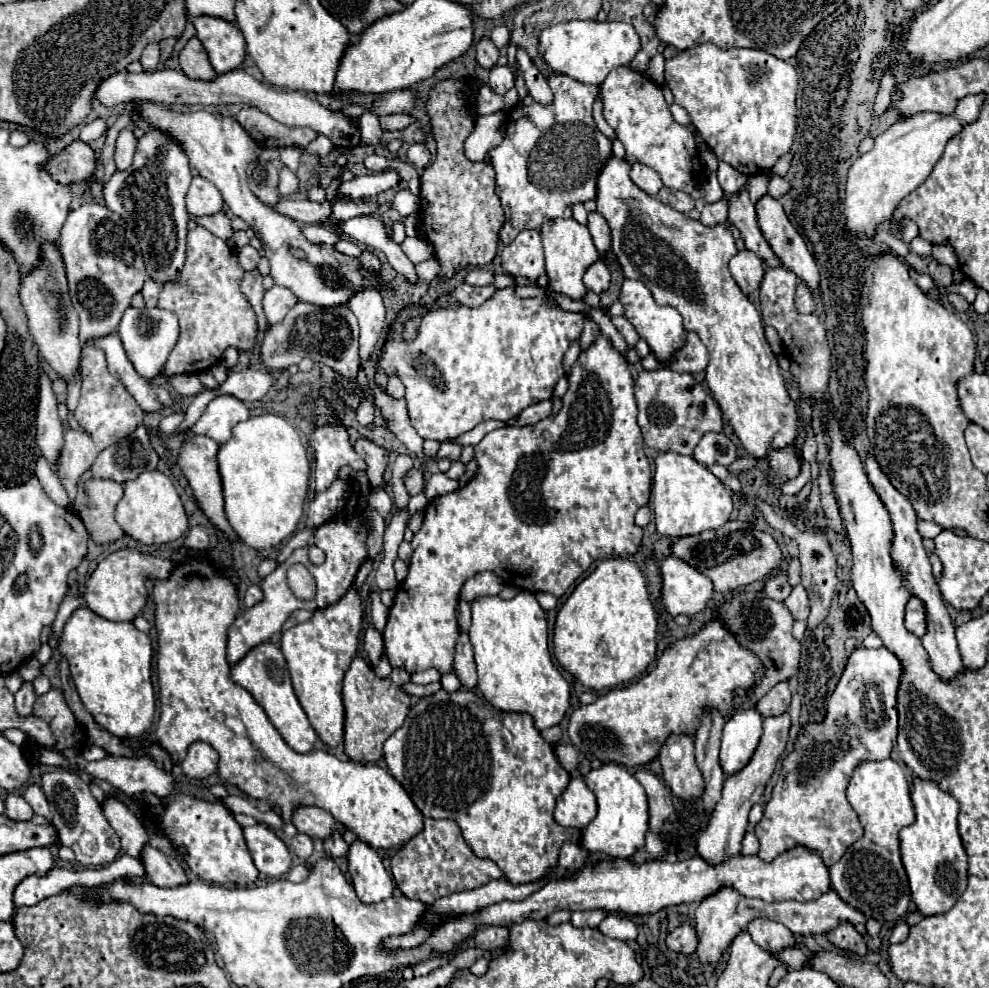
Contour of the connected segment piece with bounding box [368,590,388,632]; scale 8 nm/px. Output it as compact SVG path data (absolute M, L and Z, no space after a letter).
M372 590L368 596L370 596L370 600L372 600L372 622L374 622L374 626L376 626L380 632L384 632L386 618L388 618L388 608L382 604L380 592Z

